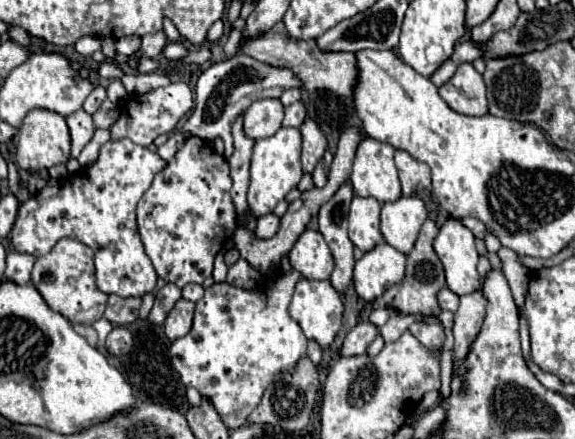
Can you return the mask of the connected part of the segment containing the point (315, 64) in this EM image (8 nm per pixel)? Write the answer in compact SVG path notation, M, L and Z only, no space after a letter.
M278 21L272 29L264 31L258 37L242 37L238 51L268 65L290 65L290 69L294 69L294 73L302 77L306 91L328 89L336 95L354 97L354 89L358 81L356 55L354 53L322 53L314 45L314 41L290 41L290 37L286 37L286 29L282 21Z

